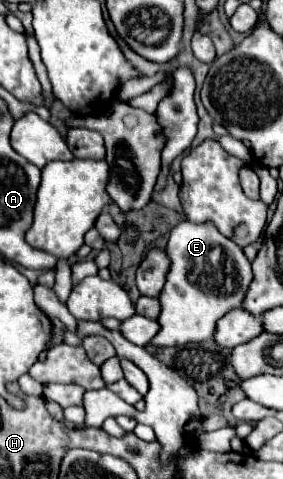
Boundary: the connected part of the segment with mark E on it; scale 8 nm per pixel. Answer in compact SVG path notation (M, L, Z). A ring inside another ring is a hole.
M190 221L170 231L166 255L170 259L170 271L166 273L166 285L158 297L158 301L162 301L162 311L158 315L160 331L150 345L174 347L212 339L218 319L230 309L240 307L244 299L252 281L250 261L244 257L242 249L224 237L212 223L198 225Z

